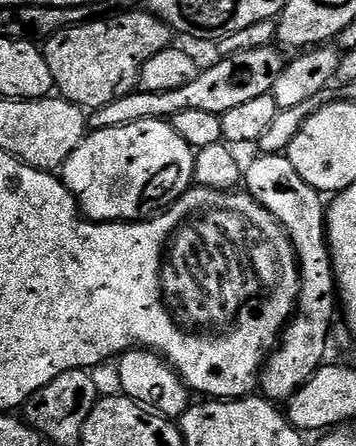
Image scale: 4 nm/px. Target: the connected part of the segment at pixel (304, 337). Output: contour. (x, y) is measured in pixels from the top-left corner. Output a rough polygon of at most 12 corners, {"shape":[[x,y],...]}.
{"shape":[[284,153],[243,188],[288,232],[300,298],[258,389],[287,402],[325,364],[336,272],[325,198]]}

